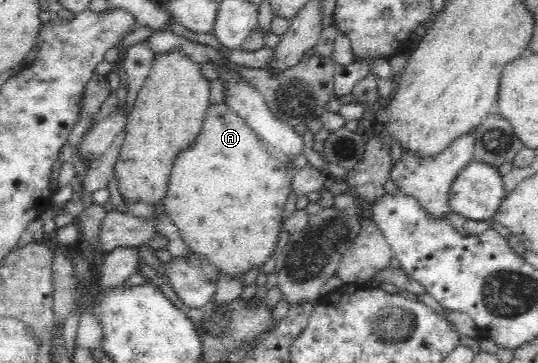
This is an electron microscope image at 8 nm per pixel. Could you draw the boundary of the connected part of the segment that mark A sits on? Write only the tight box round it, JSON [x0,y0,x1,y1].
[162,104,291,275]

